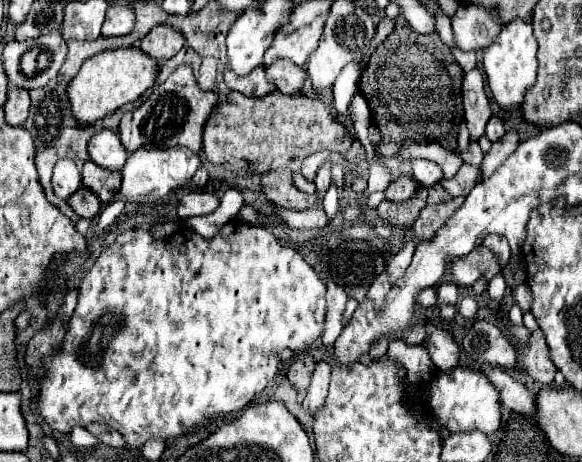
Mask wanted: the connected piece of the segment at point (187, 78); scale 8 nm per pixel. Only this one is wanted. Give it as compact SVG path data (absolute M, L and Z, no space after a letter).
M188 63L178 65L174 73L158 87L138 109L124 113L120 121L120 139L128 153L134 153L140 147L146 149L166 149L184 145L192 153L202 151L202 131L208 115L218 103L214 91L202 91L194 79L192 67Z

